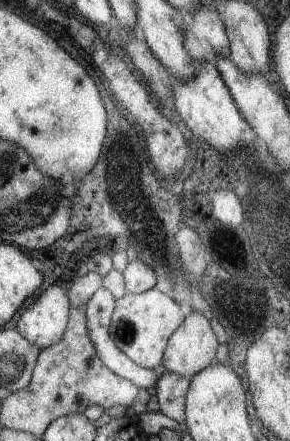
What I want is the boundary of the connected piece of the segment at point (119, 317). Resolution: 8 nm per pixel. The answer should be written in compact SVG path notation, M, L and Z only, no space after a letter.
M150 289L140 294L126 293L117 299L109 328L109 334L118 350L142 368L154 370L162 365L163 354L170 336L182 326L185 315L180 305L158 289Z

